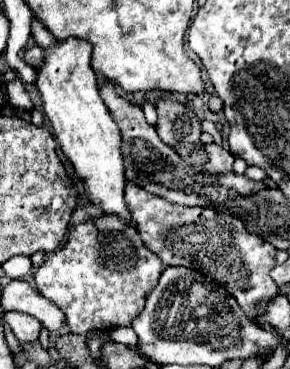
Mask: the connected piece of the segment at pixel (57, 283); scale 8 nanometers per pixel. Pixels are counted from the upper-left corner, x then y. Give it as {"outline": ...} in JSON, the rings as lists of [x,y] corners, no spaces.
{"outline":[[[101,215],[69,227],[67,243],[35,271],[35,283],[45,299],[57,303],[57,307],[65,311],[65,323],[71,333],[87,333],[93,329],[111,331],[117,327],[129,327],[131,321],[143,311],[145,299],[157,285],[161,271],[161,259],[145,247],[133,225],[125,223],[119,215]]]}

